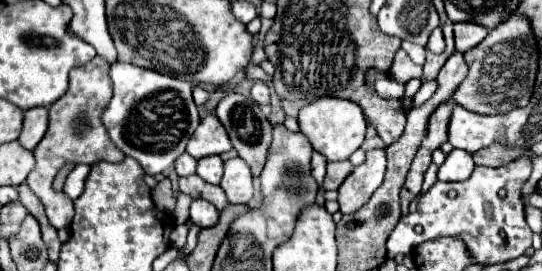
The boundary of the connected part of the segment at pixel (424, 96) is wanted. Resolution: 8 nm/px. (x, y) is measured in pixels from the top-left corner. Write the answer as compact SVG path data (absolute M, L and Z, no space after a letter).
M428 80L422 84L418 96L414 96L414 106L420 106L424 100L428 100L436 92L436 80Z

